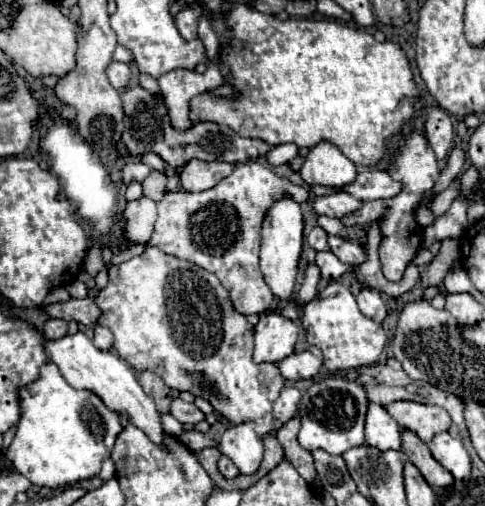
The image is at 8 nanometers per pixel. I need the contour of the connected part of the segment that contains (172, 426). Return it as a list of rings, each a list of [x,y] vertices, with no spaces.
[[[161,415],[161,423],[169,435],[179,437],[183,433],[183,425],[173,417],[173,415]]]

